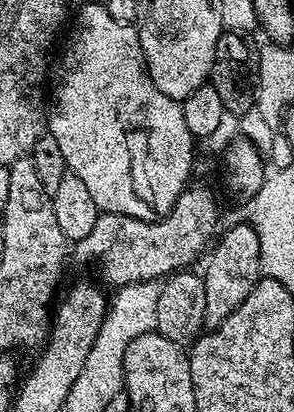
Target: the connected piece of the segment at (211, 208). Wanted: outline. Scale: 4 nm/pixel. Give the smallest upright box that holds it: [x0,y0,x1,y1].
[72,186,218,286]

